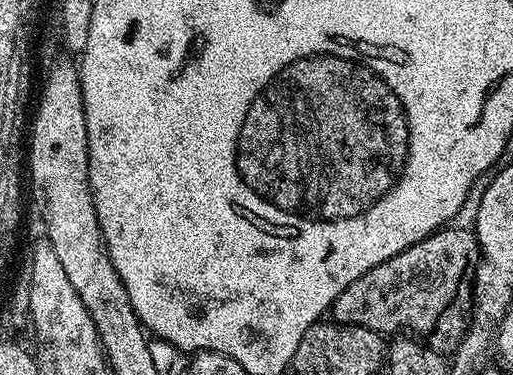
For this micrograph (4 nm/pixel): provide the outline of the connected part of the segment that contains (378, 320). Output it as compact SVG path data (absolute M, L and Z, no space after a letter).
M437 227L430 237L415 241L402 249L399 255L371 267L355 283L338 292L333 300L332 320L338 325L358 325L382 335L397 335L408 331L418 338L427 339L427 344L442 355L452 354L463 339L471 320L471 302L473 287L471 274L477 264L477 234L472 228L453 229Z

